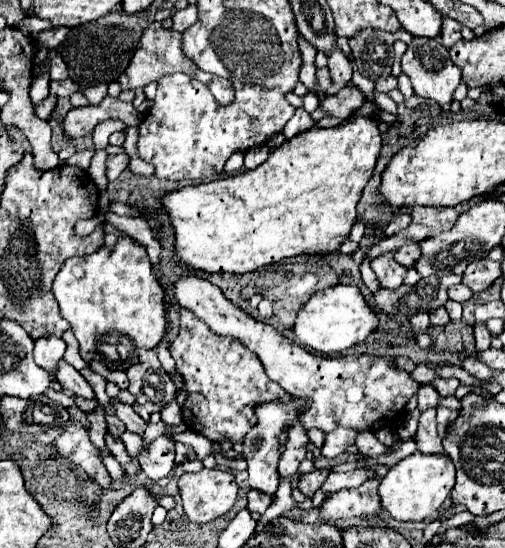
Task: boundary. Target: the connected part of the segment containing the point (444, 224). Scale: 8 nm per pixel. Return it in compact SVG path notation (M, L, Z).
M414 206L412 208L412 224L398 232L396 236L382 238L376 246L370 248L368 260L374 260L372 252L384 254L384 252L396 252L406 242L420 242L436 232L450 230L452 224L458 218L456 208L432 208L432 206Z

